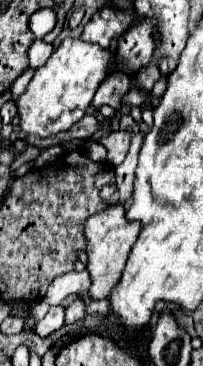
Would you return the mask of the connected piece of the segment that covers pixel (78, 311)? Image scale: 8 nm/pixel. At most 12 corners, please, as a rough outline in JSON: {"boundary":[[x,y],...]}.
{"boundary":[[75,299],[65,307],[65,325],[85,315],[85,303]]}

